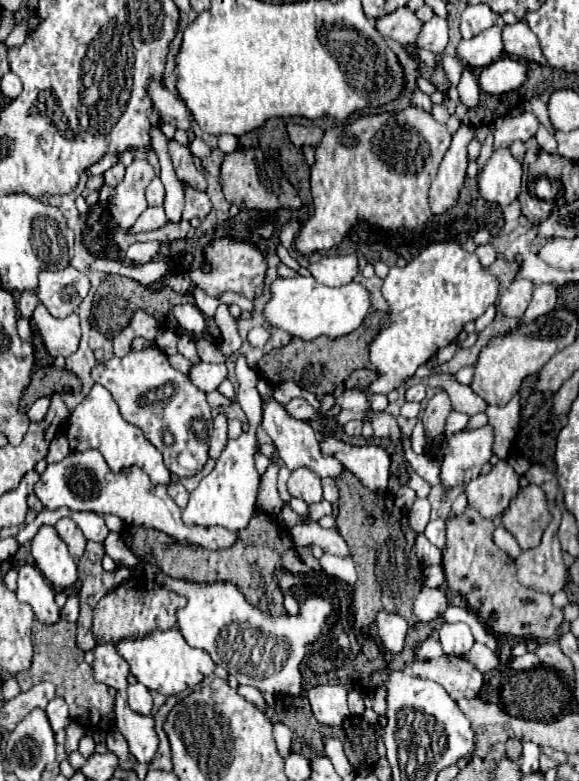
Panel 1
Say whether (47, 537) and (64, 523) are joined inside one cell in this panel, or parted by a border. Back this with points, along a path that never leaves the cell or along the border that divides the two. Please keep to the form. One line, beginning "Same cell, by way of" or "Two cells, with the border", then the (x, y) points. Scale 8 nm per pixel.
Two cells, with the border (54, 526), (61, 540), (67, 544), (69, 554), (77, 560)

